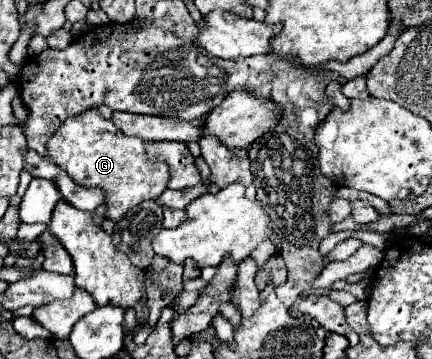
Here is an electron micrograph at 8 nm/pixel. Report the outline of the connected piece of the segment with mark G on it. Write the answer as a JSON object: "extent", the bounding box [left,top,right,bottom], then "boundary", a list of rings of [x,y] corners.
{"extent":[44,108,170,222],"boundary":[[[94,108],[68,118],[48,140],[44,158],[64,168],[64,172],[68,172],[68,176],[78,186],[100,188],[108,208],[106,218],[112,222],[118,222],[136,204],[160,196],[170,180],[166,164],[152,164],[144,156],[144,140],[136,136],[124,136]]]}

